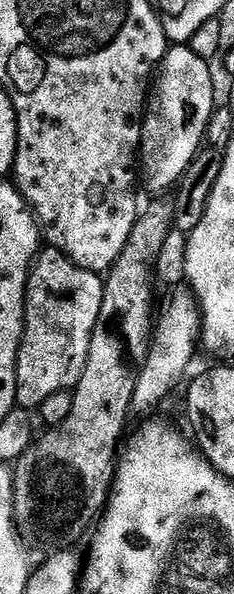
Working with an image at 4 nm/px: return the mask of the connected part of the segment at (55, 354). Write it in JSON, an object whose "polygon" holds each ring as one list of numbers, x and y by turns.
{"polygon":[[43,248,34,258,30,277,26,280,26,322,22,324,22,342,18,348,16,363,16,402,21,408,37,410,44,403,44,399,51,395,74,389,84,374,89,343,100,315,105,290,106,286,99,274,72,263,72,259,68,259,68,255,58,249]]}

